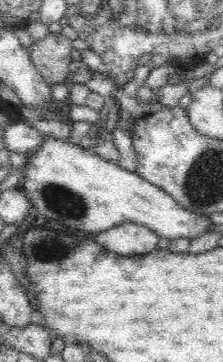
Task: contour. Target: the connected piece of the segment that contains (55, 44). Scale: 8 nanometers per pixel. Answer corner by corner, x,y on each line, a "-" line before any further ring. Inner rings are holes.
49,34
43,41
34,42
28,50
32,64
49,86
67,79
68,65
72,61
71,42
63,35

